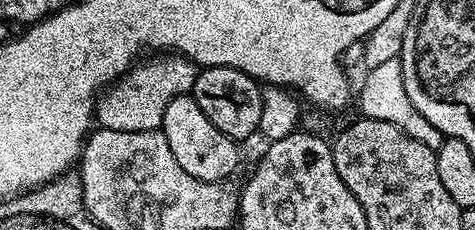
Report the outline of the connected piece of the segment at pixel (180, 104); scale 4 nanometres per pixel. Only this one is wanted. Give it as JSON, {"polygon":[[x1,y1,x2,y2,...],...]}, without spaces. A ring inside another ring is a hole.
{"polygon":[[193,95,174,96,172,102,168,102,168,110,164,110,164,122,160,129,168,138,168,146,172,146,172,155,176,162,180,162,183,170,188,170,192,178,202,180,206,184,217,184,227,178,233,177,238,168,239,145,231,140,196,106]]}

